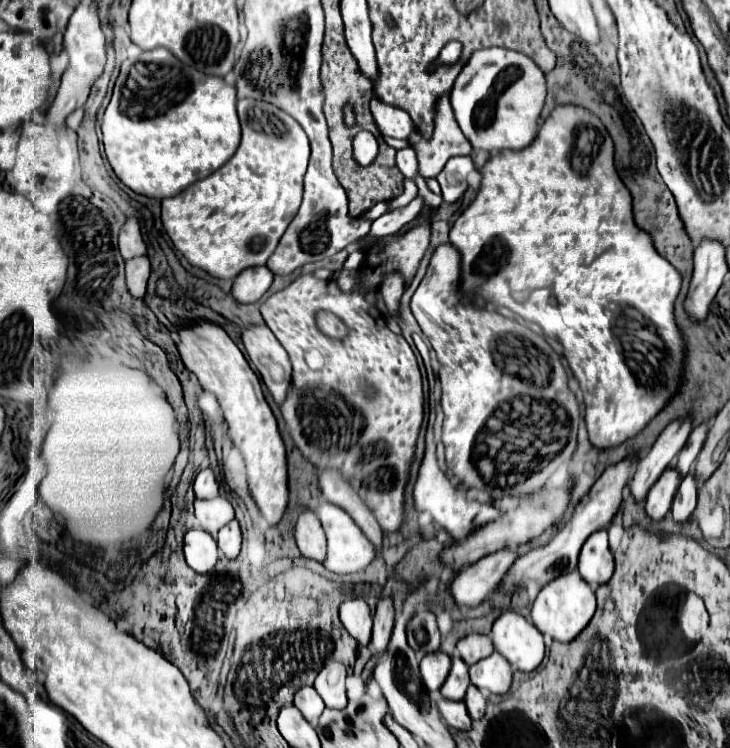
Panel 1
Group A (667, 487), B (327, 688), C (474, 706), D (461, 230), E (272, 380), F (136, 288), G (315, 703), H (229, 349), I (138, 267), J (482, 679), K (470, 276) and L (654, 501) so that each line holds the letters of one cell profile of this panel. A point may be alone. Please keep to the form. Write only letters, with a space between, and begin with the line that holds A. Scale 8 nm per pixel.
A L
B
C
D K
E
F I
G
H
J

